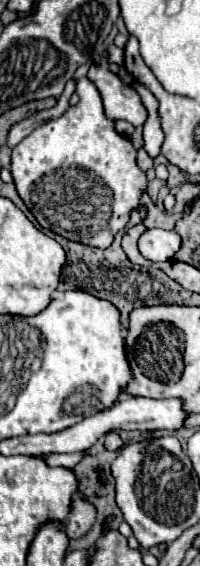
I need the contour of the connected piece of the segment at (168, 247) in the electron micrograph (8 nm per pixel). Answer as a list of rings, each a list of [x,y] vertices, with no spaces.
[[[145,229],[139,237],[139,251],[149,261],[169,261],[179,251],[181,241],[175,231]]]

